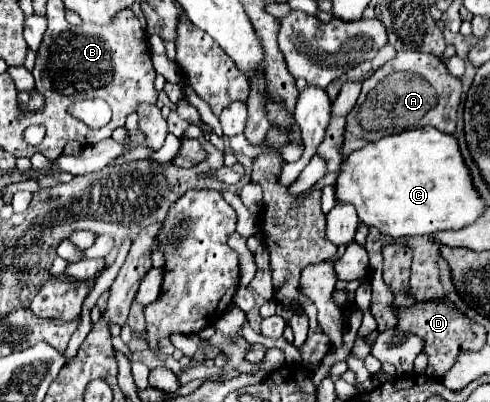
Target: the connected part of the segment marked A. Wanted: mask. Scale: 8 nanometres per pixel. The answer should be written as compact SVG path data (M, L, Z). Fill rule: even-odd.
M401 51L363 81L359 101L347 115L341 155L345 157L369 141L377 141L405 129L433 125L443 133L453 133L459 97L461 81L449 73L447 65L439 57L415 51Z

